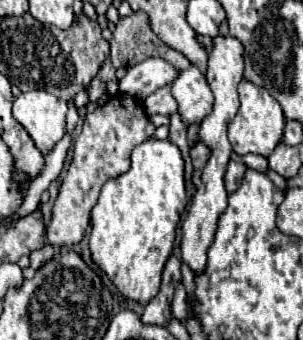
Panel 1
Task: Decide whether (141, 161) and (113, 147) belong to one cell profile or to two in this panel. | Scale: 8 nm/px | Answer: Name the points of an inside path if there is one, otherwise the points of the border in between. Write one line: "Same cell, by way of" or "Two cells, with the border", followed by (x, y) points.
Two cells, with the border (98, 201), (101, 189), (109, 179), (117, 178), (128, 172), (129, 165), (131, 165), (132, 150), (138, 144), (154, 137)

